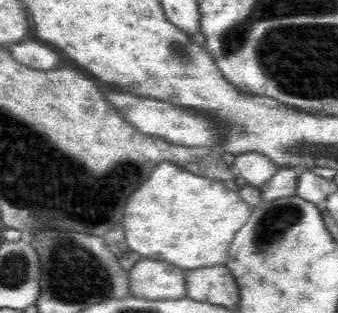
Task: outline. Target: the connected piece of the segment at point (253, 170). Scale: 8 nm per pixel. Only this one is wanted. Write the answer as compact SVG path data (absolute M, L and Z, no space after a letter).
M244 152L235 155L233 169L248 185L260 188L276 173L277 167L260 152Z

